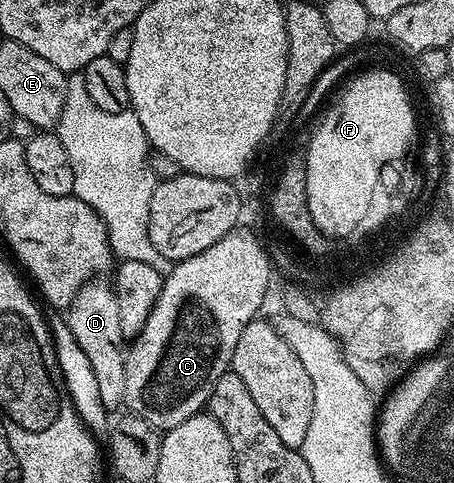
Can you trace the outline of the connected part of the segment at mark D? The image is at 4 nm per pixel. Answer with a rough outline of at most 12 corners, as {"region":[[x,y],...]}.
{"region":[[88,280],[66,321],[105,408],[121,407],[125,340],[114,288]]}

